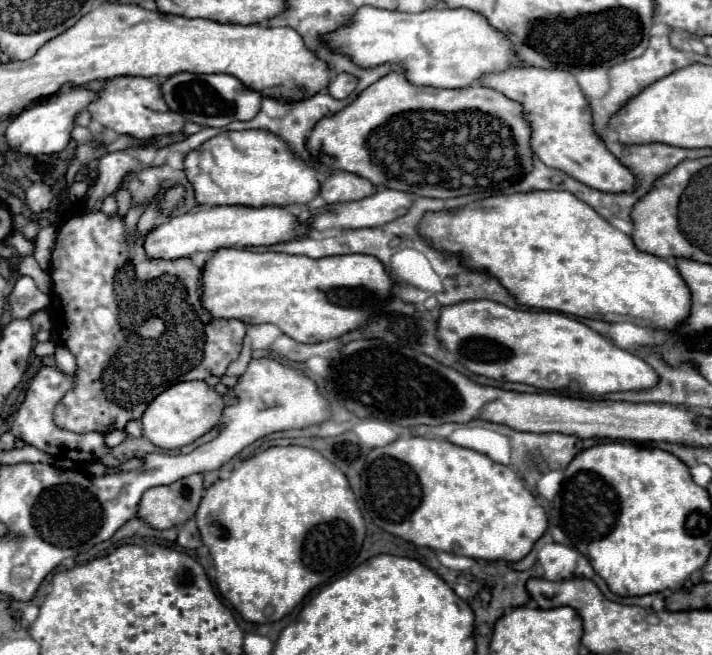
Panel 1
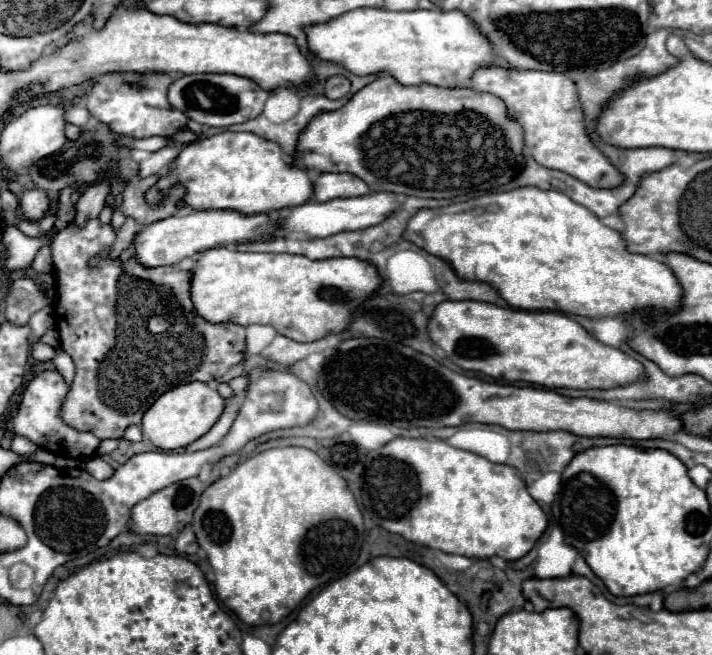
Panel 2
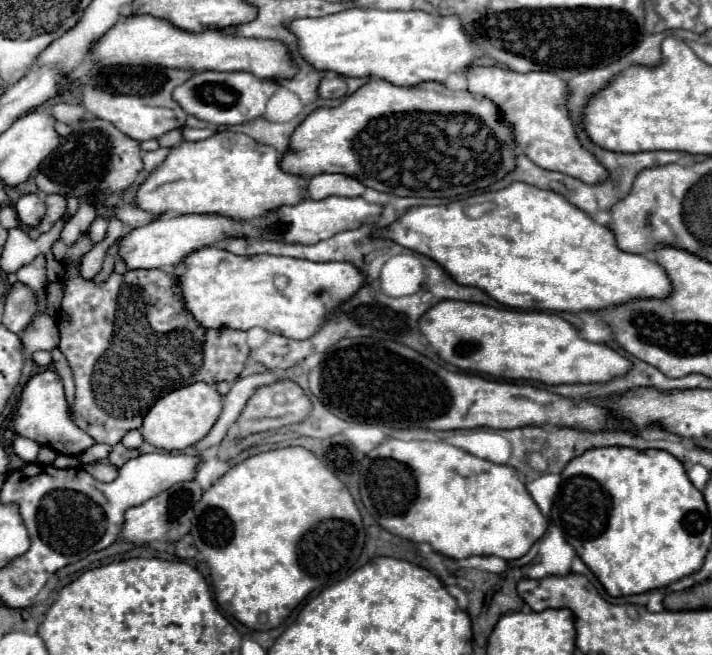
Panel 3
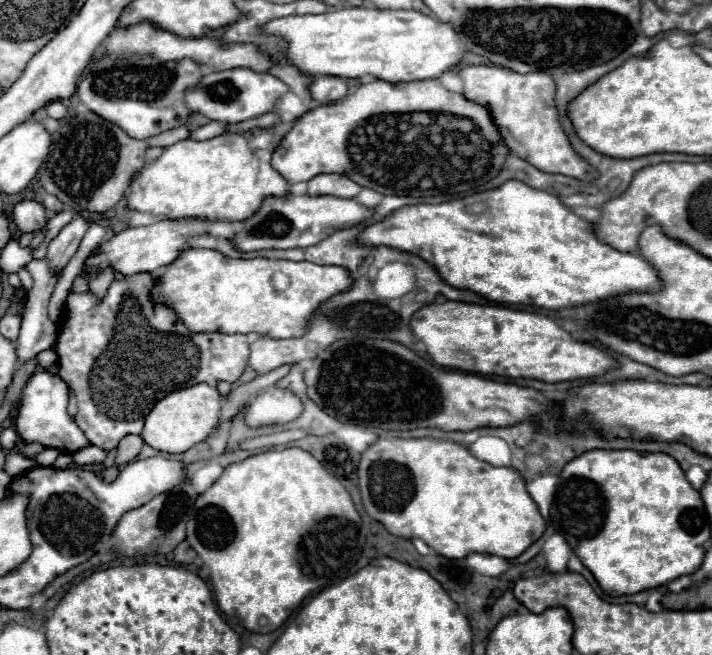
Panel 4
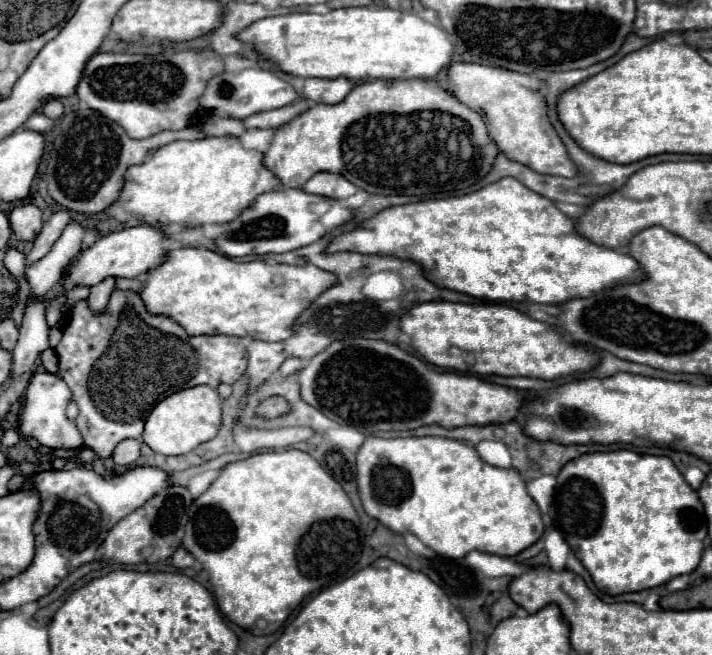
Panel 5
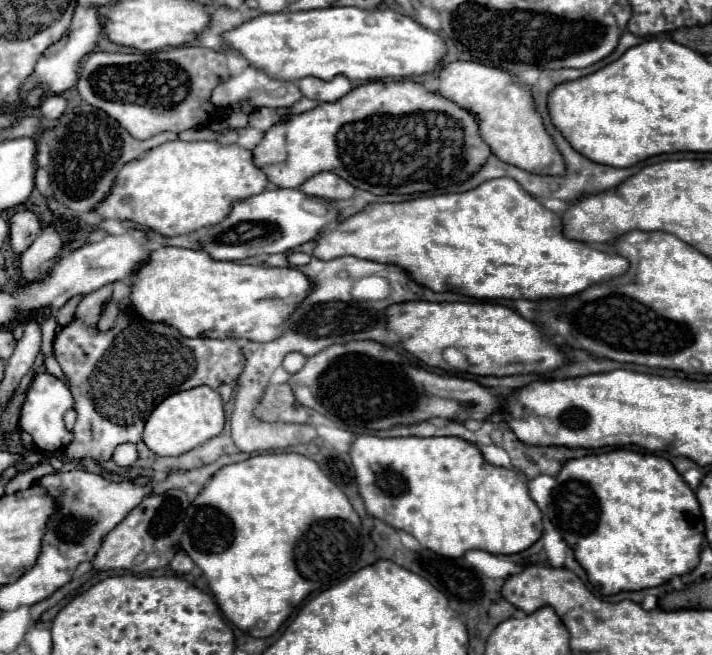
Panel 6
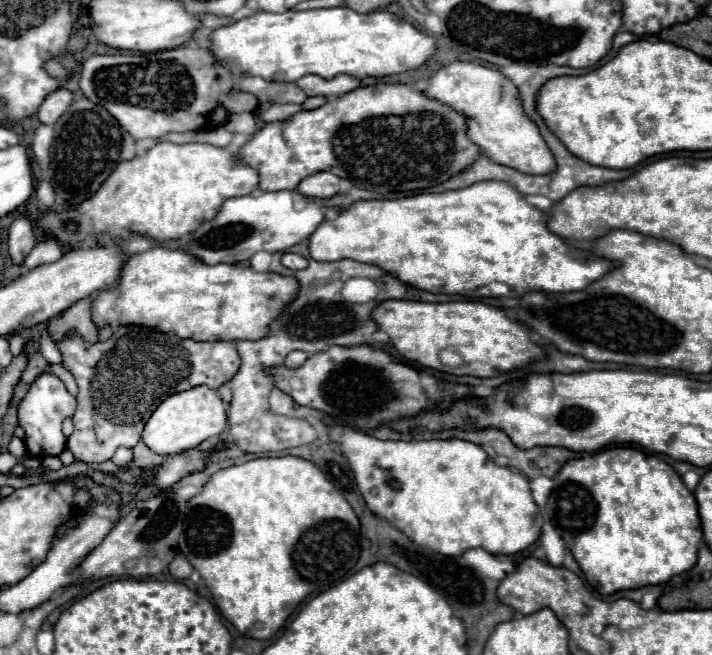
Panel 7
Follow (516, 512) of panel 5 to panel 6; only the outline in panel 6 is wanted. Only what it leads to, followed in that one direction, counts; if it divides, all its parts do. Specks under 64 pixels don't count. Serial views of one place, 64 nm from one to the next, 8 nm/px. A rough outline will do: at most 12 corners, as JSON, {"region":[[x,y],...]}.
{"region":[[356,436],[368,514],[424,548],[542,536],[518,472],[462,438]]}

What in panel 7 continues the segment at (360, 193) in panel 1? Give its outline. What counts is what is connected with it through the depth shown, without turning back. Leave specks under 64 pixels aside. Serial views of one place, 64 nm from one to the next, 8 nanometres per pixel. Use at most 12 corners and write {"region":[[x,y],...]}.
{"region":[[316,172],[298,184],[308,198],[332,198],[338,176]]}

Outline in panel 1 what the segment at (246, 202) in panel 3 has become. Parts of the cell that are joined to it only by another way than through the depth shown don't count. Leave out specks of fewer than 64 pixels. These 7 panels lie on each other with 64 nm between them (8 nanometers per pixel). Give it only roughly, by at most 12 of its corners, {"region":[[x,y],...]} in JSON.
{"region":[[266,130],[184,158],[200,206],[304,206],[316,170]]}

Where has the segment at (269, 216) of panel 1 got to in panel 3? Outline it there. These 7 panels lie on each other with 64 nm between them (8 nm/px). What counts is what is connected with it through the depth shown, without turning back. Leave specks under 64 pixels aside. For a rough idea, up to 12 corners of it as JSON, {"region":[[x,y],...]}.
{"region":[[210,214],[164,216],[118,240],[126,270],[176,266],[240,228]]}

